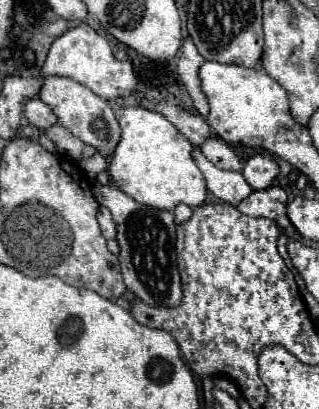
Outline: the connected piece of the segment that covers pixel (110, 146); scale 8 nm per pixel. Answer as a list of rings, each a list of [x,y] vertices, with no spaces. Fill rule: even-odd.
[[[46,77],[40,99],[54,109],[58,121],[72,135],[82,139],[86,145],[92,145],[102,157],[106,157],[106,159],[112,157],[112,153],[114,153],[114,149],[116,149],[116,145],[120,141],[122,131],[120,131],[120,125],[118,125],[118,121],[116,121],[116,117],[112,113],[110,103],[106,99],[100,99],[88,87],[80,85],[74,79],[66,79],[66,77]]]

